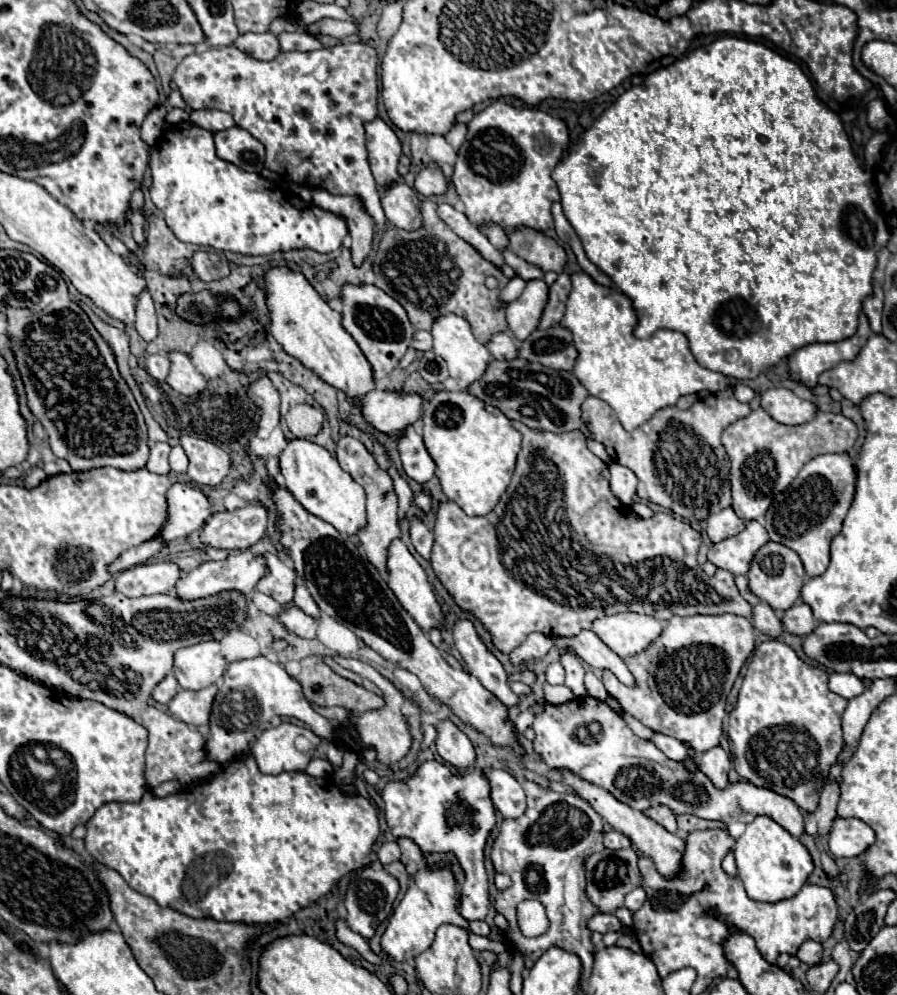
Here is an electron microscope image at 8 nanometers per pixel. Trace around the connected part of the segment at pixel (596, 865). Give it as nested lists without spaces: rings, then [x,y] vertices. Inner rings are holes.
[[[633,848],[627,850],[603,850],[591,854],[585,862],[585,876],[587,876],[587,894],[593,906],[599,912],[613,914],[617,908],[623,906],[623,898],[629,890],[641,886],[641,872],[637,868],[637,854]]]

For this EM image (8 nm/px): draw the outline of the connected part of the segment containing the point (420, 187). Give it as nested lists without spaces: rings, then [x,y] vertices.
[[[429,166],[429,168],[419,170],[413,188],[423,196],[437,196],[437,194],[447,192],[447,180],[439,168]]]

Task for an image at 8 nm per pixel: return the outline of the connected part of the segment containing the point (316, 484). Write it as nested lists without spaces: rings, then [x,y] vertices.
[[[303,438],[287,440],[287,448],[279,456],[279,464],[287,490],[307,512],[333,524],[341,534],[357,534],[367,524],[365,490],[339,466],[337,458],[331,456],[325,448]]]

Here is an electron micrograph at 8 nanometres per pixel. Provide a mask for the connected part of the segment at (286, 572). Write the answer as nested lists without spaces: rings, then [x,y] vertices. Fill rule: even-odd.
[[[261,552],[261,558],[265,558],[267,574],[265,578],[261,578],[261,582],[257,582],[255,588],[263,594],[269,594],[281,604],[289,604],[293,600],[293,590],[295,590],[295,580],[297,580],[295,570],[283,564],[275,554]]]

